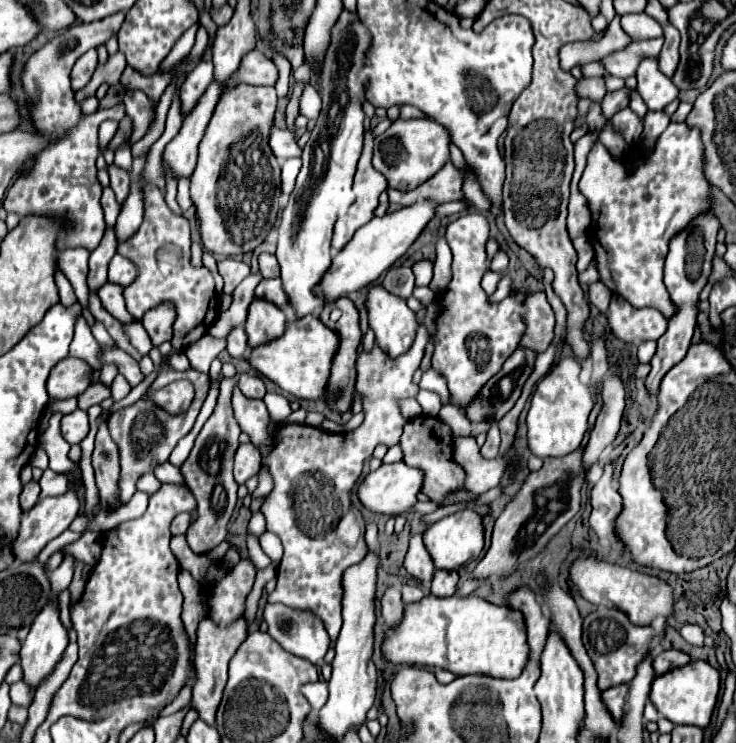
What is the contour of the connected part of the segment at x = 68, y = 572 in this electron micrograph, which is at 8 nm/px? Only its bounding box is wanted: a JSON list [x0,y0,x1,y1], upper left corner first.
[50,555,75,599]

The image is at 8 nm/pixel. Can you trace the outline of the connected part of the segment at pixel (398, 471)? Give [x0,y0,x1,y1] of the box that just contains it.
[359,461,425,517]

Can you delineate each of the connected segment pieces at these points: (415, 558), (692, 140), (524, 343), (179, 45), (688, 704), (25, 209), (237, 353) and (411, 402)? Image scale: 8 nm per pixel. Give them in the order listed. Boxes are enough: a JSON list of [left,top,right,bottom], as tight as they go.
[[405,533,435,583],[579,121,713,317],[521,291,555,355],[159,25,199,71],[651,661,719,727],[3,11,127,251],[227,325,247,357],[399,398,422,419]]

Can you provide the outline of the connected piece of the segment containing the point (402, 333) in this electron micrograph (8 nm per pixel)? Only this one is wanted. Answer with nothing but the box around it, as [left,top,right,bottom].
[367,283,417,357]

